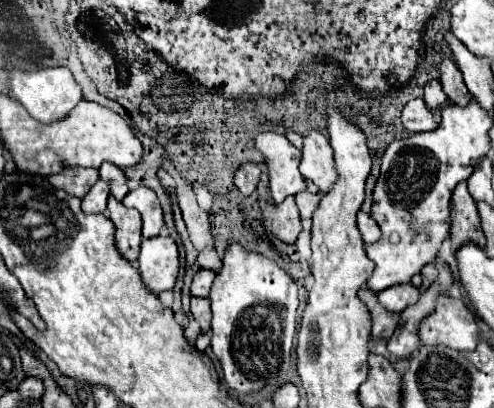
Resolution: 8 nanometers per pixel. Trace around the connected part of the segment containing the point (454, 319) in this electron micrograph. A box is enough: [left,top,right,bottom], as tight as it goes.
[418,295,478,351]

